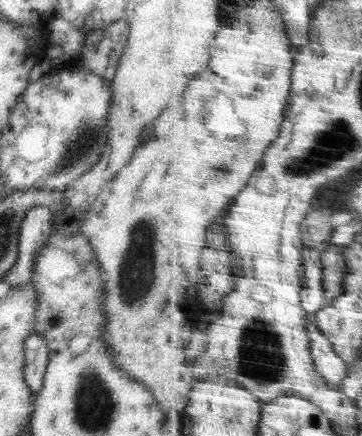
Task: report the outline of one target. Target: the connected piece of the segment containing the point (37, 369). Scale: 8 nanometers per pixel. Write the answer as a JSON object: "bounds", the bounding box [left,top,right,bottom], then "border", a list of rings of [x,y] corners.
{"bounds":[24,332,49,394],"border":[[[32,332],[24,342],[24,381],[30,386],[31,392],[37,394],[43,386],[43,377],[46,373],[46,368],[49,362],[48,348],[46,340],[40,334]]]}

